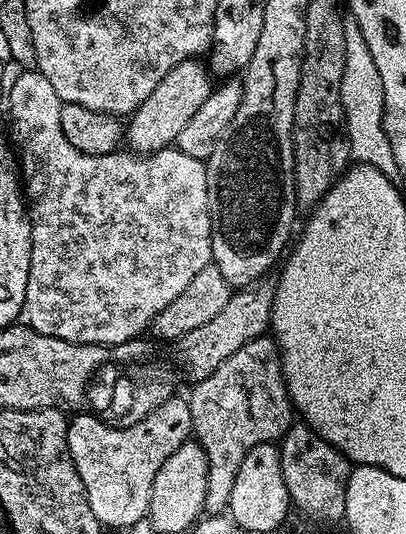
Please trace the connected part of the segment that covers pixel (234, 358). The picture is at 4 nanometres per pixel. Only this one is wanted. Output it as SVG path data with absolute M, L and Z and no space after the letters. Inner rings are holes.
M271 335L259 336L246 342L242 350L234 350L214 374L195 381L192 396L187 397L192 415L192 436L202 446L208 459L205 509L220 514L230 502L234 478L242 458L259 444L279 441L294 423L294 405L288 396L284 381L284 365L280 363L280 350Z

